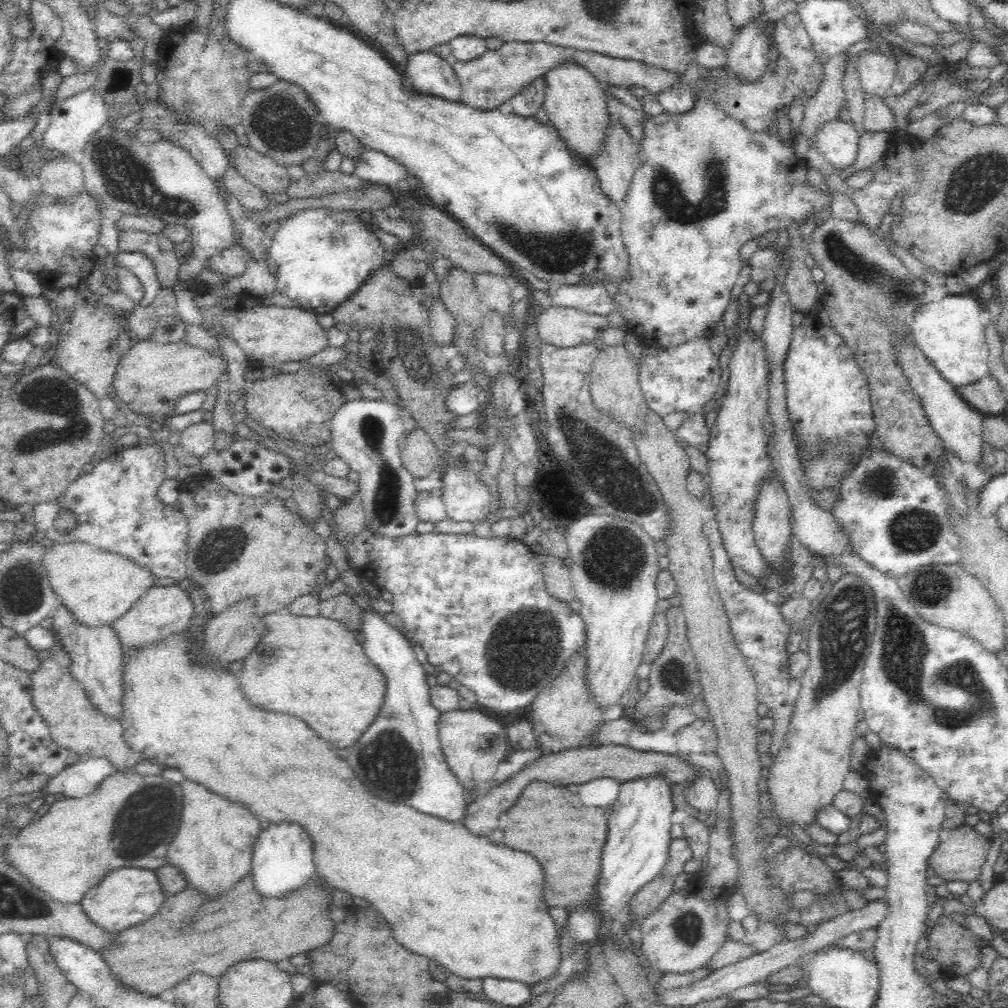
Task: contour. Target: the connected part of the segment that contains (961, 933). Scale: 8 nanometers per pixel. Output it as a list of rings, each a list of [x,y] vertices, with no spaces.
[[[940,914],[927,938],[928,948],[922,954],[925,961],[936,960],[941,968],[948,968],[960,976],[974,971],[980,963],[979,953],[983,947],[980,937],[967,926],[954,922],[952,916]]]

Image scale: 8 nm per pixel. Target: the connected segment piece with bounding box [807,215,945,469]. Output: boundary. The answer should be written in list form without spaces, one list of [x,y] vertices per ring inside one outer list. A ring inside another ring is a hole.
[[[833,215],[828,216],[820,226],[816,227],[808,245],[808,254],[812,255],[816,266],[825,273],[823,282],[828,288],[828,292],[822,296],[824,302],[821,304],[824,304],[824,308],[829,314],[831,326],[853,352],[854,360],[867,380],[874,420],[876,421],[876,434],[883,442],[883,450],[890,456],[895,456],[922,469],[943,454],[945,444],[934,432],[922,405],[917,401],[908,381],[904,379],[899,366],[893,360],[893,353],[890,352],[889,330],[908,325],[913,310],[920,304],[924,295],[926,287],[924,279],[910,276],[904,264],[896,258],[882,237],[872,235],[862,223],[842,220],[842,218],[836,218]]]

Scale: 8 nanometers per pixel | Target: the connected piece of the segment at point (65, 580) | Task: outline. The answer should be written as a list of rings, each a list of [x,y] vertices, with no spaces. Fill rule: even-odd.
[[[54,542],[52,547],[46,548],[42,561],[62,604],[89,626],[112,625],[127,614],[159,579],[150,567],[140,565],[118,551],[100,550],[88,542]]]

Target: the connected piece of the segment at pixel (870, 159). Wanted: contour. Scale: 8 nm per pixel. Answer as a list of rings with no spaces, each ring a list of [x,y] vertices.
[[[891,131],[865,133],[860,138],[858,158],[856,165],[852,169],[843,171],[841,176],[843,180],[846,180],[850,174],[854,174],[856,170],[862,170],[862,168],[868,168],[882,160],[884,156],[894,142],[894,136]]]

